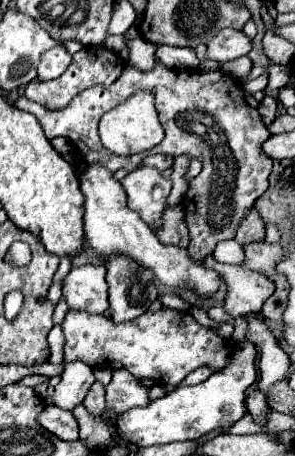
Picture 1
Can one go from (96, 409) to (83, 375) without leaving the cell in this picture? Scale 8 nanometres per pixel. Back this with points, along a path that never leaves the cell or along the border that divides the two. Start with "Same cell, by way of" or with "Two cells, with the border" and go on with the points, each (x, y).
Two cells, with the border (83, 404), (83, 401), (85, 400), (85, 397), (87, 396), (87, 393), (89, 392), (91, 385), (93, 385), (93, 383), (96, 380)

